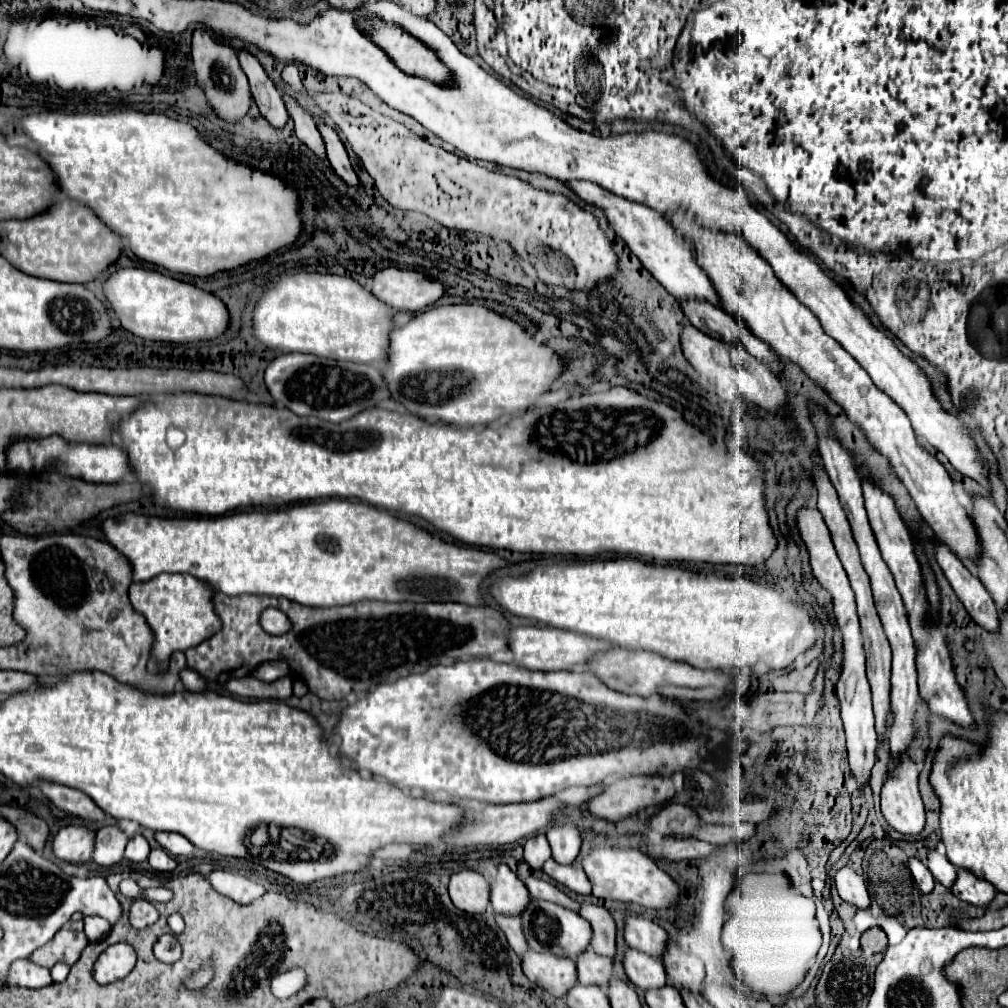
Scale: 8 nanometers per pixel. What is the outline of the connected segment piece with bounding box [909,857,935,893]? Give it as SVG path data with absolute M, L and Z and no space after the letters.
M911 857L911 859L909 859L909 869L911 869L913 879L915 879L915 883L919 885L919 889L921 889L923 893L929 893L929 891L933 889L933 885L935 885L935 879L933 879L931 871L927 869L927 865L921 863L917 857Z

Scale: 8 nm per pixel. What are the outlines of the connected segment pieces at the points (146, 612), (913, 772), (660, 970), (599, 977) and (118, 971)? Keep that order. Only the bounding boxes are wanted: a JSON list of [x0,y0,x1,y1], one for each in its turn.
[[129,575,221,665],[881,753,925,835],[623,947,667,989],[577,949,613,987],[93,943,135,985]]

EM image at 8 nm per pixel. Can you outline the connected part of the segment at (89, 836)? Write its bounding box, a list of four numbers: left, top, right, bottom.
[53,825,93,863]

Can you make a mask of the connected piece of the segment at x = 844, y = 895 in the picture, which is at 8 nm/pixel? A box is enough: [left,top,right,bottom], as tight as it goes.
[835,867,869,907]

